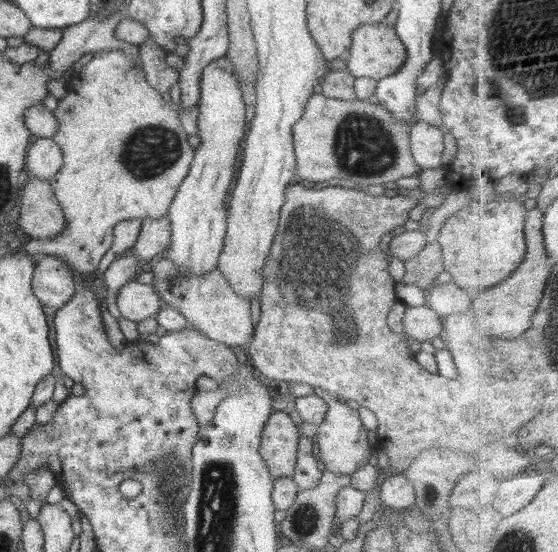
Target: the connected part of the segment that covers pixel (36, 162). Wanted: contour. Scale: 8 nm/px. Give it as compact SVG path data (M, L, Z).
M37 137L27 148L25 158L26 172L40 179L50 179L63 163L60 145L52 138Z

